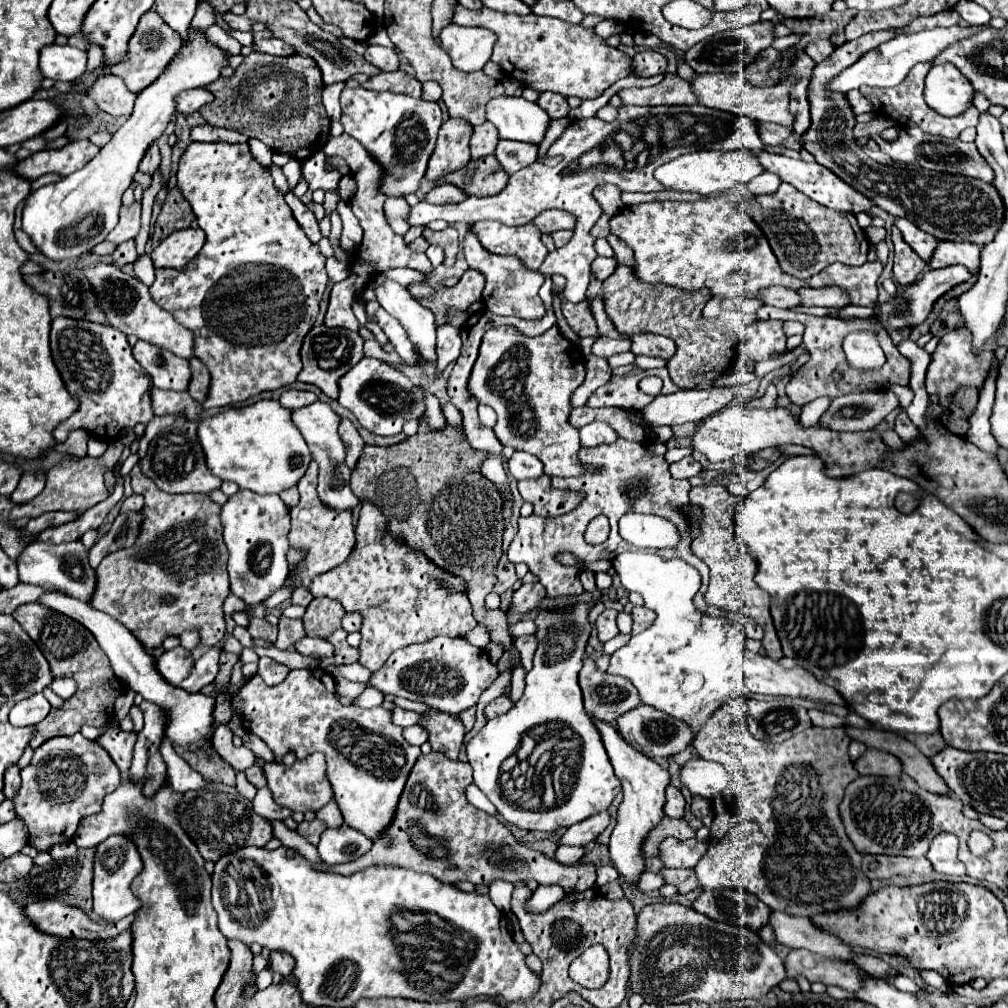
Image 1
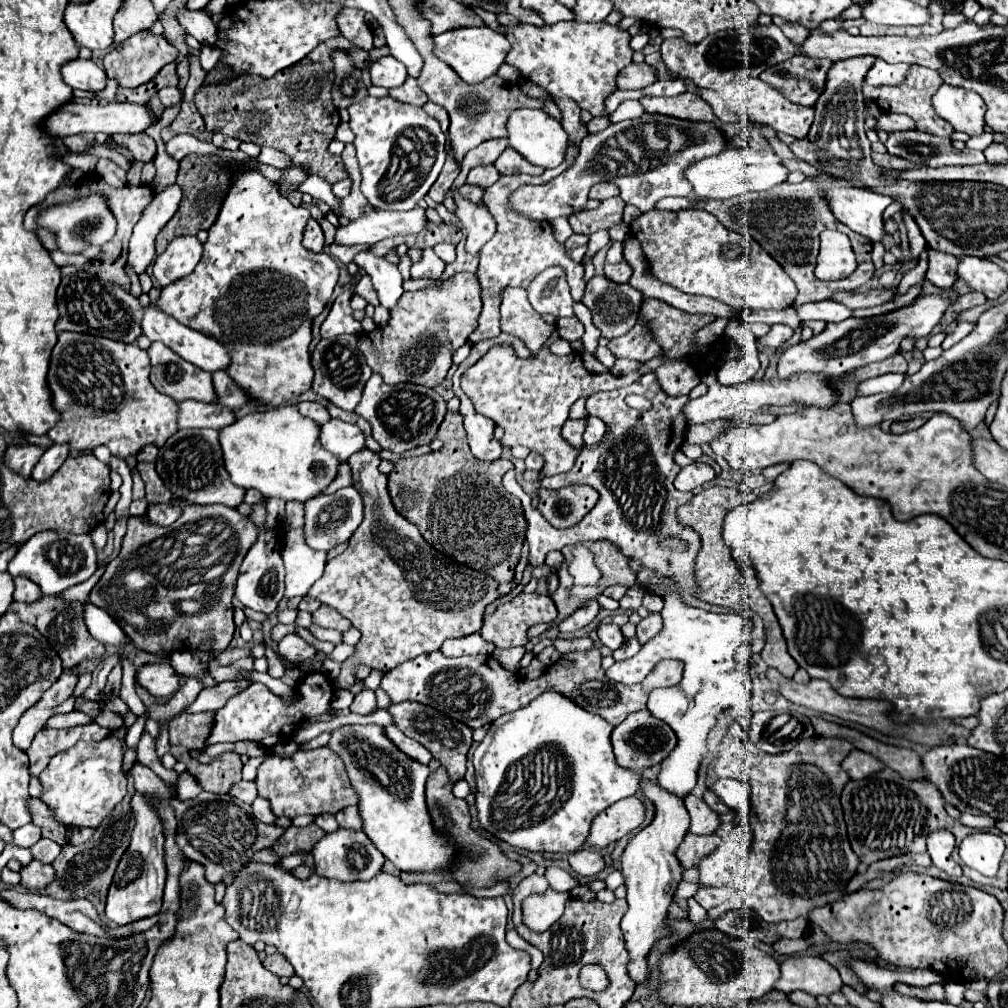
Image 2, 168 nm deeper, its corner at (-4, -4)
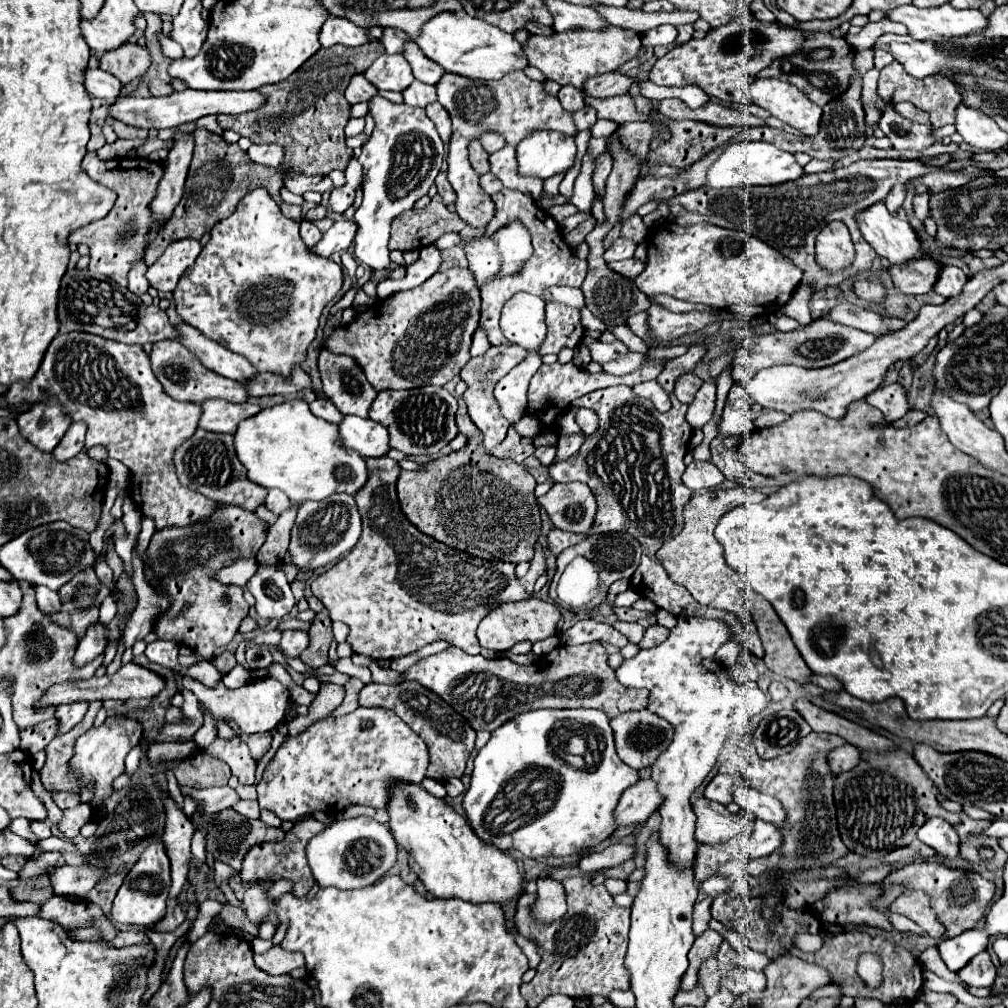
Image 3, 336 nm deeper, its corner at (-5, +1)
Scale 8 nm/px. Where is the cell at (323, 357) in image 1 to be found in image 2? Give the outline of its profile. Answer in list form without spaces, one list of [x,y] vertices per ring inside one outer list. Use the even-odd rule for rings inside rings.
[[[354,334],[320,340],[312,350],[312,368],[314,368],[312,390],[316,394],[320,394],[322,398],[330,400],[334,406],[348,410],[348,412],[352,412],[354,406],[360,402],[362,388],[372,374],[370,366],[366,364],[366,358],[362,356],[362,352],[358,348],[358,336],[354,336]]]

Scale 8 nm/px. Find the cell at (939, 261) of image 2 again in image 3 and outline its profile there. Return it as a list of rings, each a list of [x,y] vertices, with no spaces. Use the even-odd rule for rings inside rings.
[[[943,265],[943,271],[939,273],[939,279],[935,283],[935,293],[939,293],[945,299],[951,299],[963,291],[963,285],[967,283],[965,273],[959,267]]]

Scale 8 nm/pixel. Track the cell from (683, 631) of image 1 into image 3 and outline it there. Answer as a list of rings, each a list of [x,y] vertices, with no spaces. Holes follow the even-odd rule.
[[[679,617],[677,619],[677,627],[671,631],[669,639],[653,649],[641,649],[637,657],[627,659],[617,671],[617,679],[625,685],[625,687],[645,687],[649,689],[649,711],[667,719],[673,729],[673,743],[659,755],[659,759],[655,761],[655,765],[651,767],[651,779],[655,783],[659,783],[659,791],[663,793],[665,801],[659,807],[659,813],[663,817],[661,825],[659,825],[659,841],[667,853],[667,859],[679,869],[693,869],[695,865],[695,851],[697,851],[697,841],[693,837],[693,829],[695,829],[695,813],[691,809],[689,797],[691,793],[703,783],[703,779],[709,775],[709,771],[713,769],[721,749],[725,747],[727,739],[735,733],[735,737],[743,737],[747,735],[747,729],[751,725],[751,717],[759,715],[765,711],[767,707],[767,697],[761,693],[761,689],[753,683],[751,685],[743,685],[743,683],[735,683],[729,681],[725,675],[725,667],[719,665],[713,655],[715,651],[727,643],[731,637],[729,627],[721,621],[715,619],[693,619],[693,617]]]

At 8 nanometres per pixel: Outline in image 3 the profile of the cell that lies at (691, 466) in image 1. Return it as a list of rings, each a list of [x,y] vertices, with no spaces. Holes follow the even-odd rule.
[[[693,461],[685,473],[683,473],[683,483],[693,489],[693,491],[699,491],[699,489],[709,489],[709,487],[717,487],[725,481],[723,473],[713,465],[713,463],[699,463],[699,461]]]

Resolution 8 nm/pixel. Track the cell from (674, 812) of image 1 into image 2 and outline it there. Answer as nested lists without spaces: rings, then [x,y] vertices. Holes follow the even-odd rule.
[[[686,796],[684,800],[684,806],[690,814],[690,832],[692,834],[712,834],[720,820],[718,820],[718,814],[714,814],[700,798],[696,796]]]

